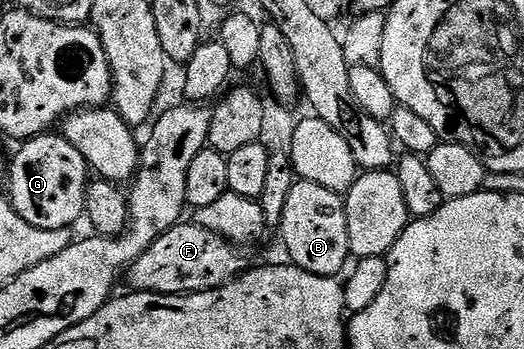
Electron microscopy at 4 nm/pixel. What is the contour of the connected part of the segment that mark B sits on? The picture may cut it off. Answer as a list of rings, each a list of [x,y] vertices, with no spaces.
[[[295,180],[292,191],[288,191],[288,203],[284,203],[280,232],[290,252],[289,260],[304,271],[333,277],[341,274],[341,269],[345,270],[351,260],[345,200],[328,187],[320,187],[320,183]]]

